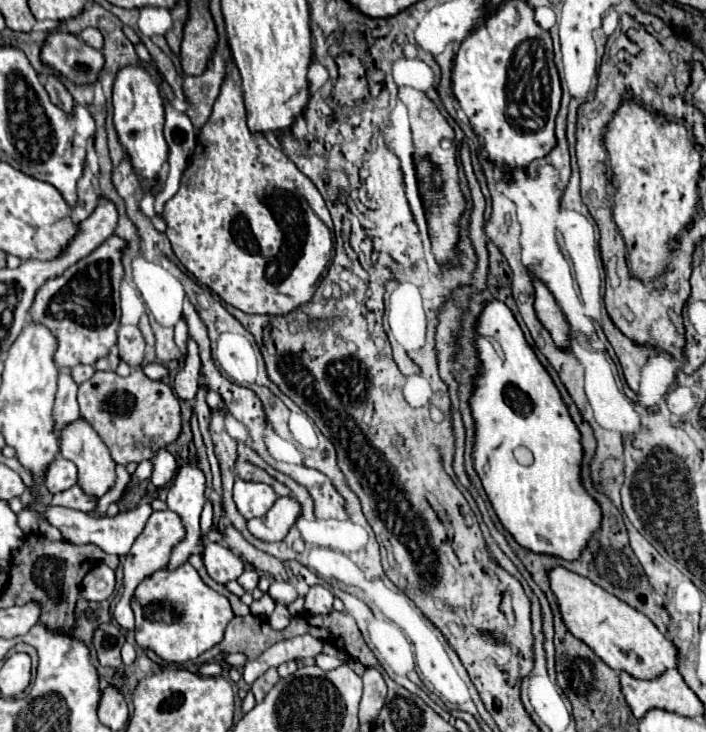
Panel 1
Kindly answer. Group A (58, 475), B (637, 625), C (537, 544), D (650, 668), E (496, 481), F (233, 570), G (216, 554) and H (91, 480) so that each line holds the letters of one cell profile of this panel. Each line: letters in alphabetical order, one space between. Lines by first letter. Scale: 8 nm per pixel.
A
B D
C E
F G
H

